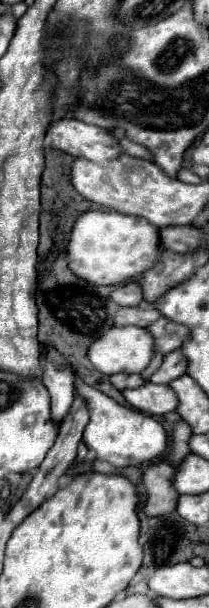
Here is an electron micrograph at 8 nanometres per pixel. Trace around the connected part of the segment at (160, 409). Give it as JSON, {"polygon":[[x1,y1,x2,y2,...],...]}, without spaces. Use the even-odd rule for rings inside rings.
{"polygon":[[147,383,141,389,127,389,123,391,123,395,133,409,147,413,147,415,155,415,155,417,171,413,179,405,177,393,173,393,169,385]]}

